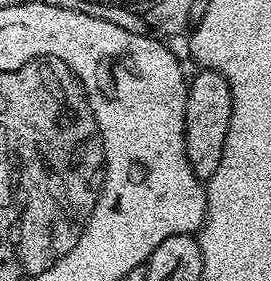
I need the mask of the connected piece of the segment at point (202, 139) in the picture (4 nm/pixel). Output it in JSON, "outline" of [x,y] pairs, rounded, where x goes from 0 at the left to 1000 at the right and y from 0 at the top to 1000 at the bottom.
{"outline":[[[731,246],[723,260],[694,281],[683,523],[720,626],[764,641],[793,626],[793,598],[808,598],[808,566],[823,559],[823,512],[838,512],[838,456],[852,456],[852,313],[804,249]]]}

